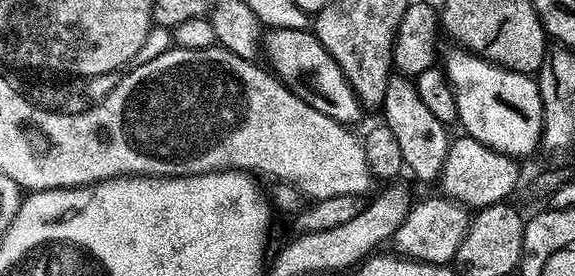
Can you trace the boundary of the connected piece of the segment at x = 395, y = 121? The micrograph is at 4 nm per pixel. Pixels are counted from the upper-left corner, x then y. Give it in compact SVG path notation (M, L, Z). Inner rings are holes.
M390 75L386 82L382 109L382 123L393 132L394 138L398 138L405 169L409 173L412 171L420 180L439 181L450 143L449 129L442 122L438 122L438 118L434 118L434 113L423 104L422 98L418 98L415 83L407 76Z

